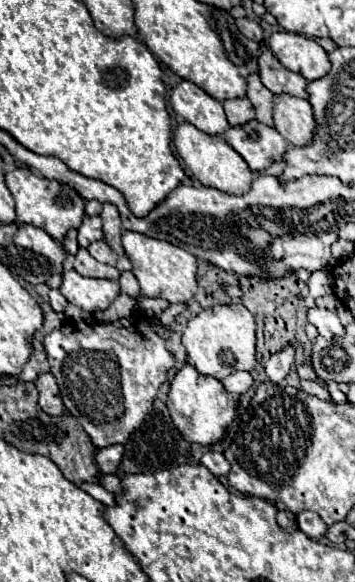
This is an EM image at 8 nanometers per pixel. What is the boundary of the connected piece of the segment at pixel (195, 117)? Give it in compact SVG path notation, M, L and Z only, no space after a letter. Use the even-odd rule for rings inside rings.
M181 80L173 88L171 106L175 114L207 134L223 134L229 128L223 104L189 80Z

